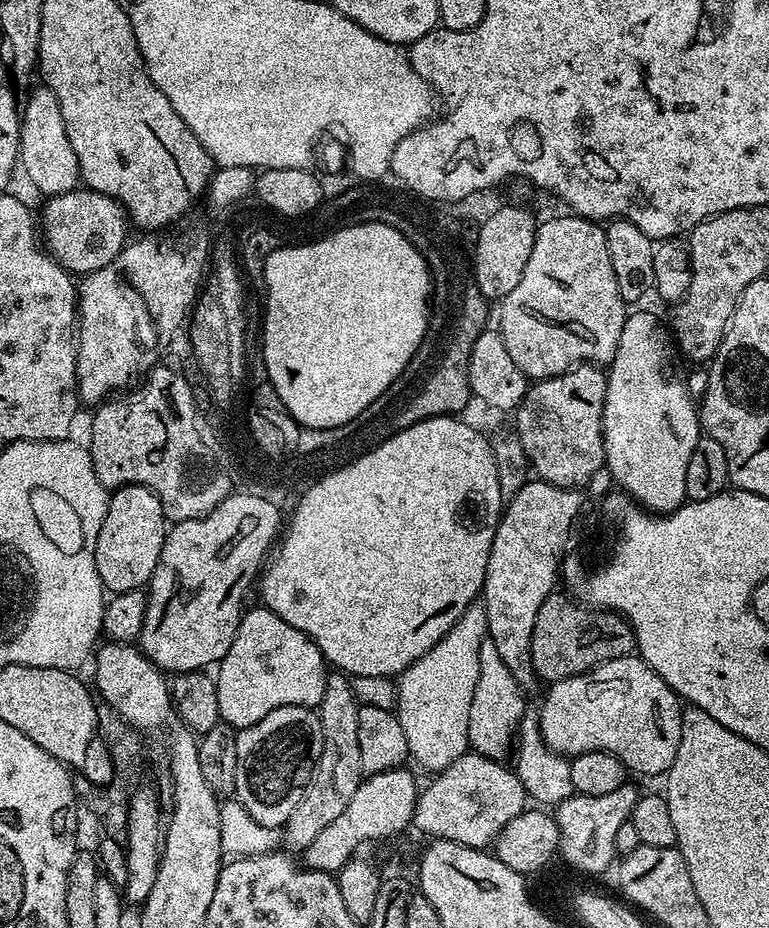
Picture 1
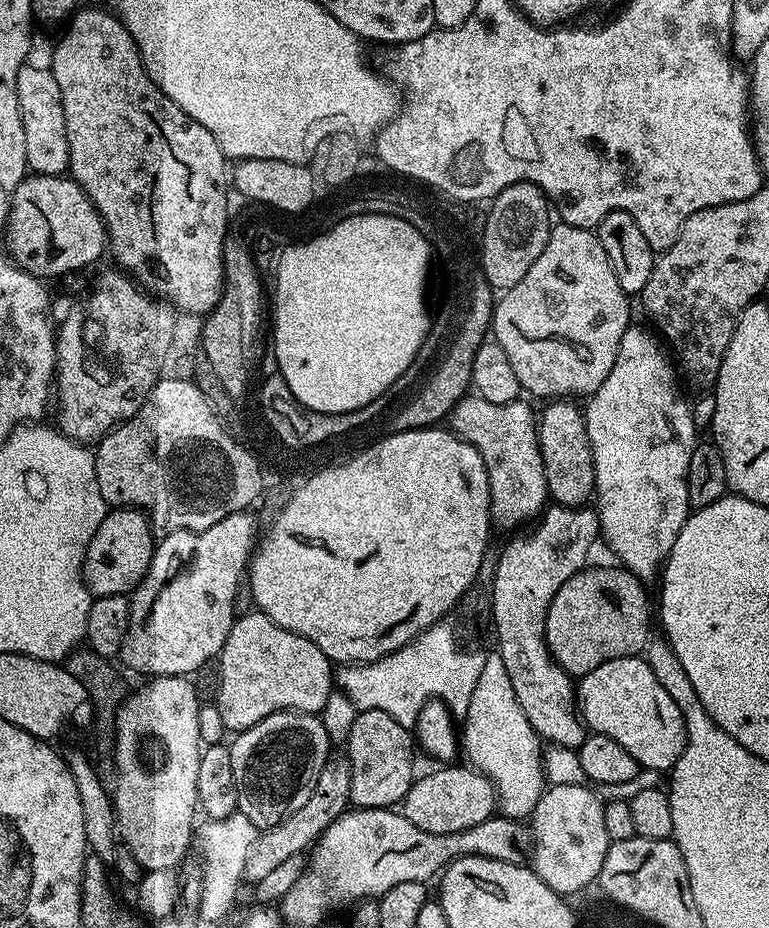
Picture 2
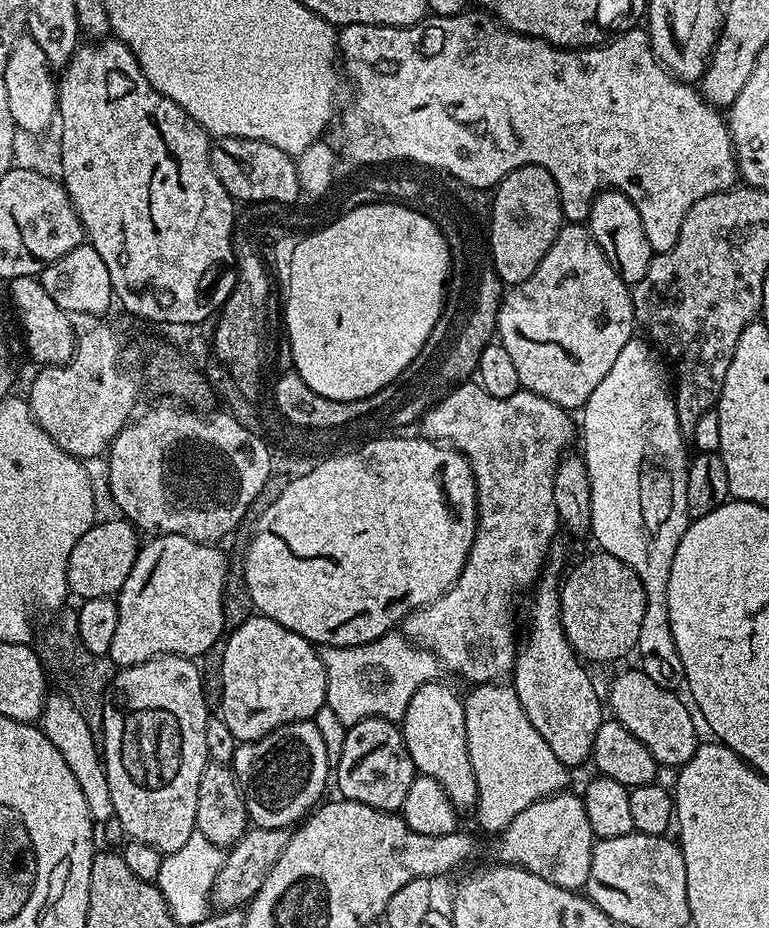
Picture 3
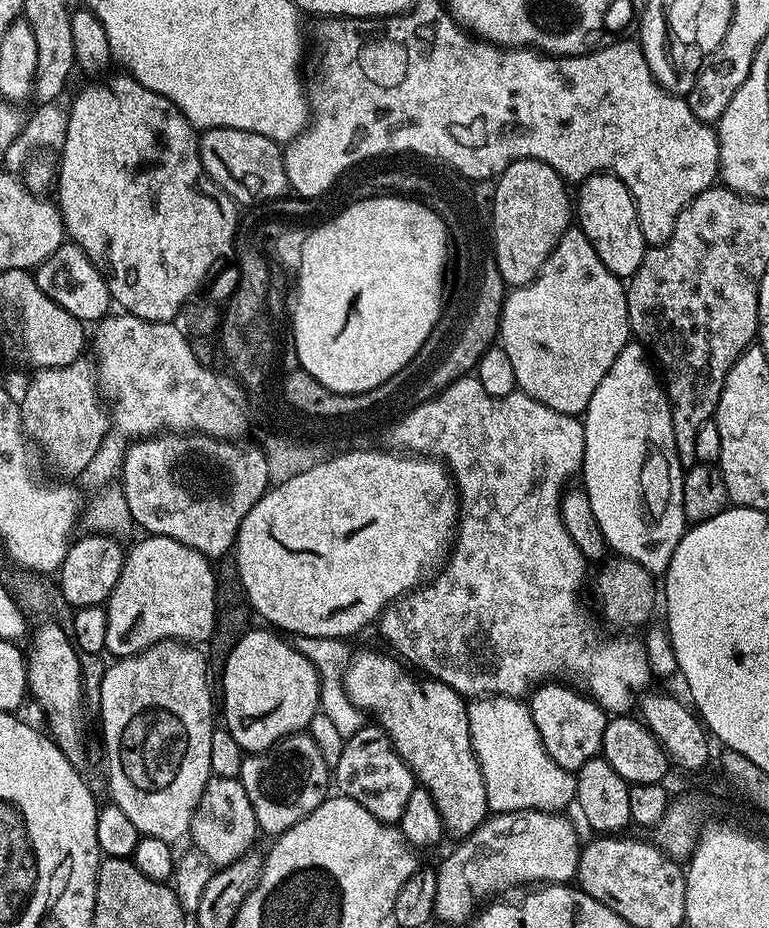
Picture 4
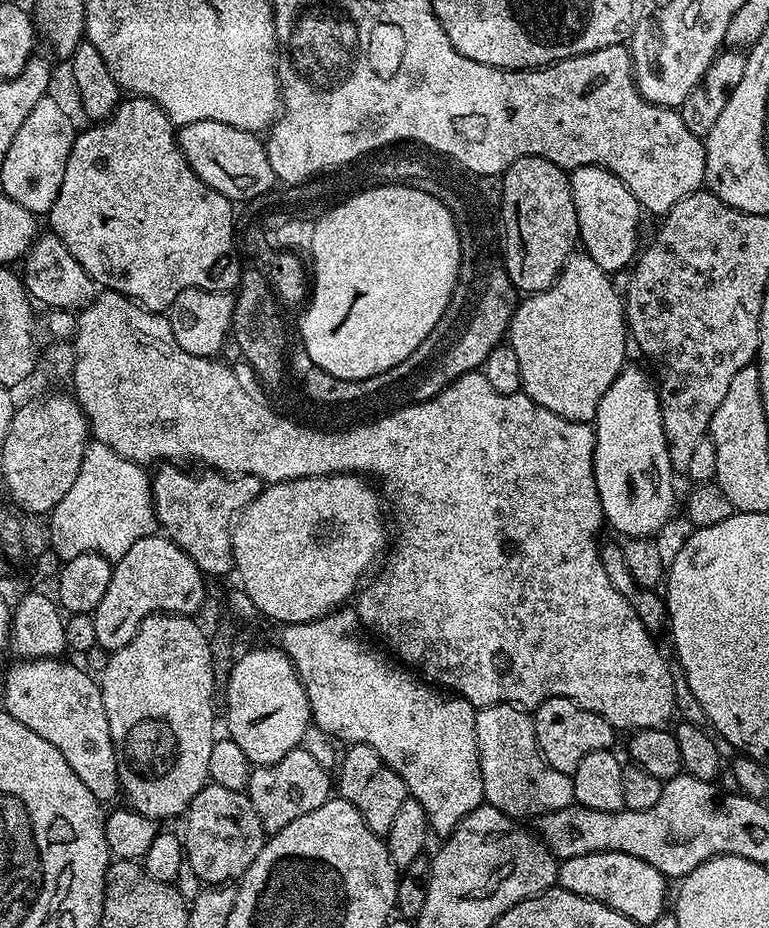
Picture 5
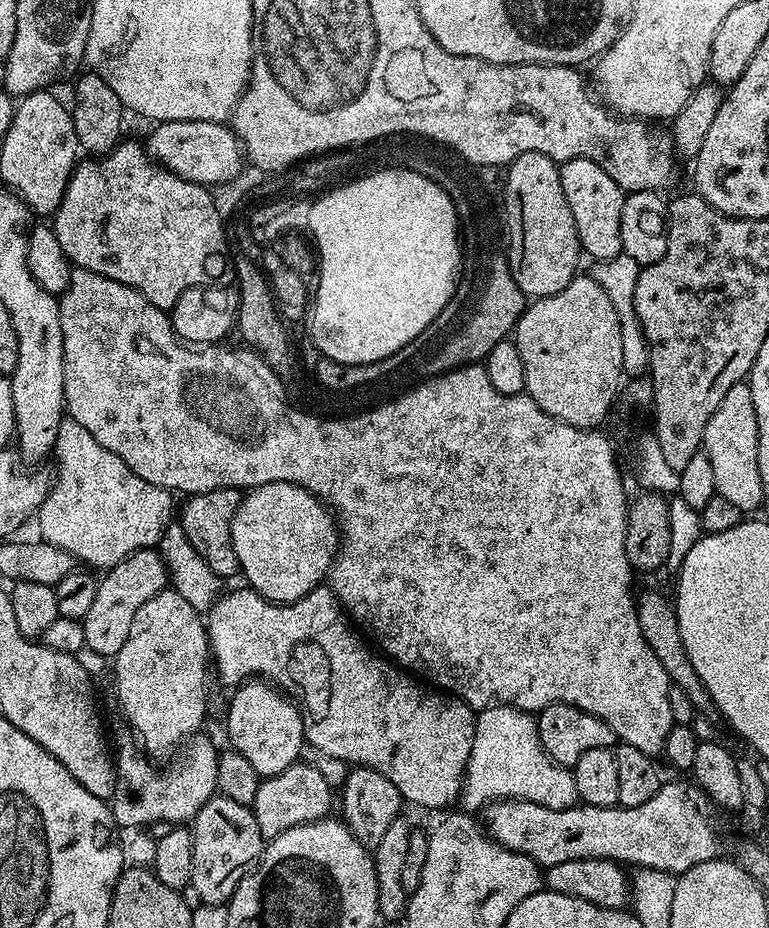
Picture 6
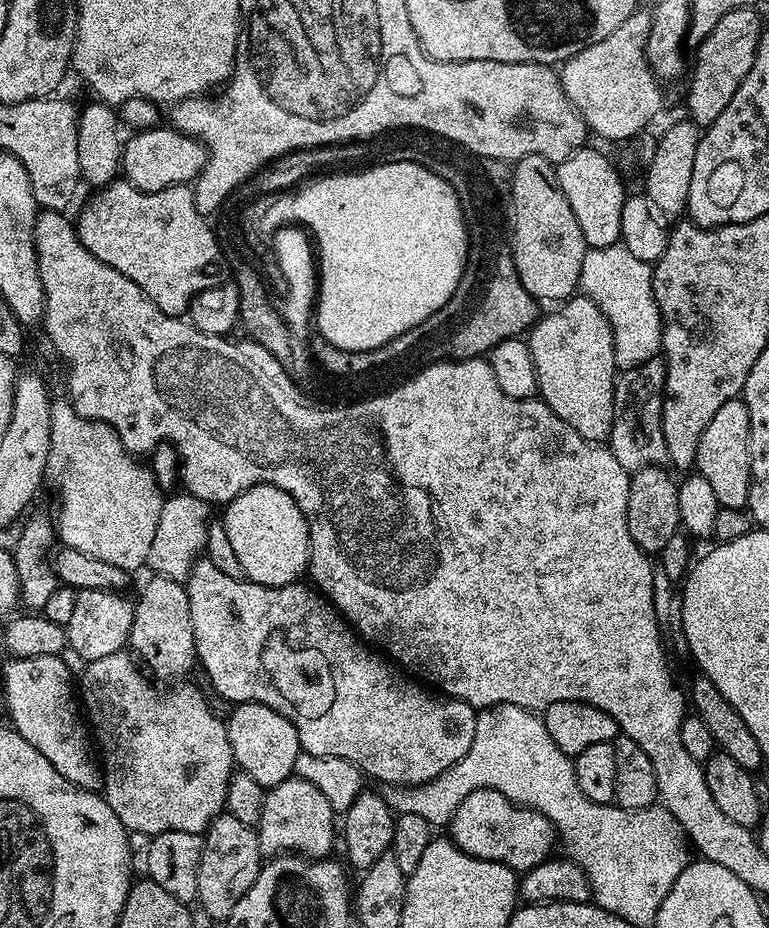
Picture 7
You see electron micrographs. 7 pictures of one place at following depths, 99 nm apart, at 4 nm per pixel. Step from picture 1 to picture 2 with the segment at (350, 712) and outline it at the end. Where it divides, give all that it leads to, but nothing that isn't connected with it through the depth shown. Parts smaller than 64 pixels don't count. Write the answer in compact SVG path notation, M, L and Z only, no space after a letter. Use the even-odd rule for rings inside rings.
M329 755L328 761L322 766L322 774L318 774L318 782L310 794L306 806L302 810L294 810L282 822L278 822L272 828L263 829L257 835L254 846L250 846L250 851L246 858L243 879L255 882L266 878L266 874L276 869L286 858L307 853L315 845L316 841L327 828L333 824L343 812L350 808L350 762L347 755Z

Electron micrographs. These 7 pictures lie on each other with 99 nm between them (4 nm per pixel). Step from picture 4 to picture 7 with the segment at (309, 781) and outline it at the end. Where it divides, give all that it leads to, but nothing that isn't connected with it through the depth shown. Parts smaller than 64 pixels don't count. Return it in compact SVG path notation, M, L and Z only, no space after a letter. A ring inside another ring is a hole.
M289 778L278 786L267 789L262 802L262 818L258 825L260 851L265 857L275 858L281 854L299 854L309 858L329 855L332 843L338 840L338 816L330 802L313 786L299 778Z

